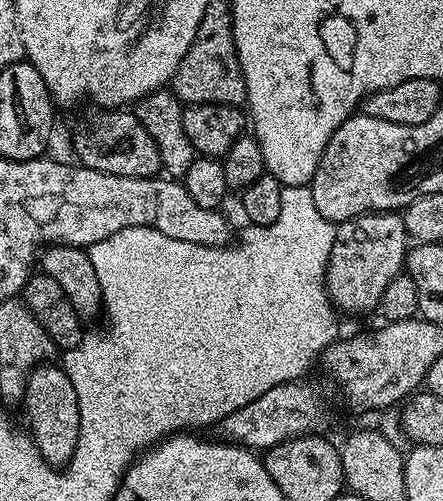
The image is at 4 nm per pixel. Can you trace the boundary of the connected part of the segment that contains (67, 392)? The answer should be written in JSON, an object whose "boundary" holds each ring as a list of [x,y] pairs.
{"boundary":[[[42,364],[30,370],[25,385],[24,406],[29,417],[28,433],[43,460],[53,467],[64,467],[72,460],[79,440],[79,404],[75,384],[71,384],[65,369],[57,364]]]}

